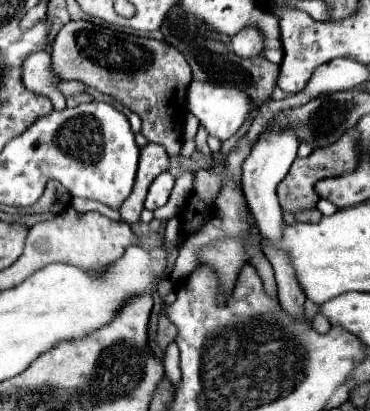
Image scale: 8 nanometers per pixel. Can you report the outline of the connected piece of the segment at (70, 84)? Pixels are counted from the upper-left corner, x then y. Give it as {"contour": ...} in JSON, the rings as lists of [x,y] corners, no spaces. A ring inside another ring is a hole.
{"contour":[[[62,81],[62,83],[58,83],[58,89],[62,91],[64,97],[70,97],[70,95],[76,95],[76,93],[84,93],[86,85],[80,83],[80,81]]]}

